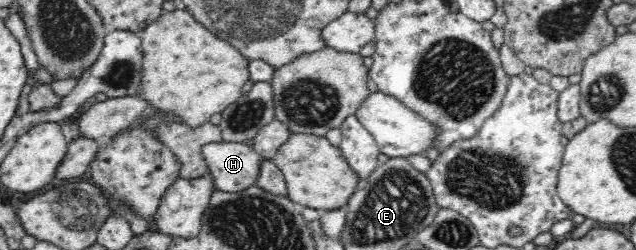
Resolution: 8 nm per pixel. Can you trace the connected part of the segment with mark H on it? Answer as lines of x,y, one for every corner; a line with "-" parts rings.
221,141
207,143
200,151
216,191
237,193
255,185
263,158
252,146

